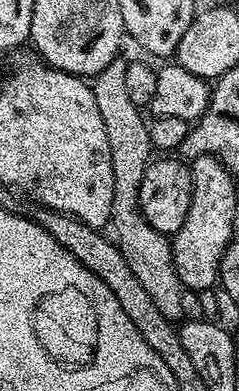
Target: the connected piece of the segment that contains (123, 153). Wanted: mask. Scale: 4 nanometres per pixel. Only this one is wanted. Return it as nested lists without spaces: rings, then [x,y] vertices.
[[[117,58],[109,62],[105,70],[98,72],[91,84],[93,98],[97,98],[97,110],[101,110],[101,119],[105,122],[105,134],[109,138],[109,154],[113,162],[113,206],[109,228],[115,245],[121,250],[125,262],[129,262],[129,270],[133,270],[133,275],[141,282],[149,298],[153,298],[157,310],[161,310],[167,320],[179,322],[185,316],[185,289],[181,278],[177,278],[177,266],[173,266],[170,239],[145,222],[145,214],[141,214],[139,205],[141,178],[145,178],[145,170],[151,165],[153,149],[148,117],[134,104],[127,92],[127,66],[126,59]]]

